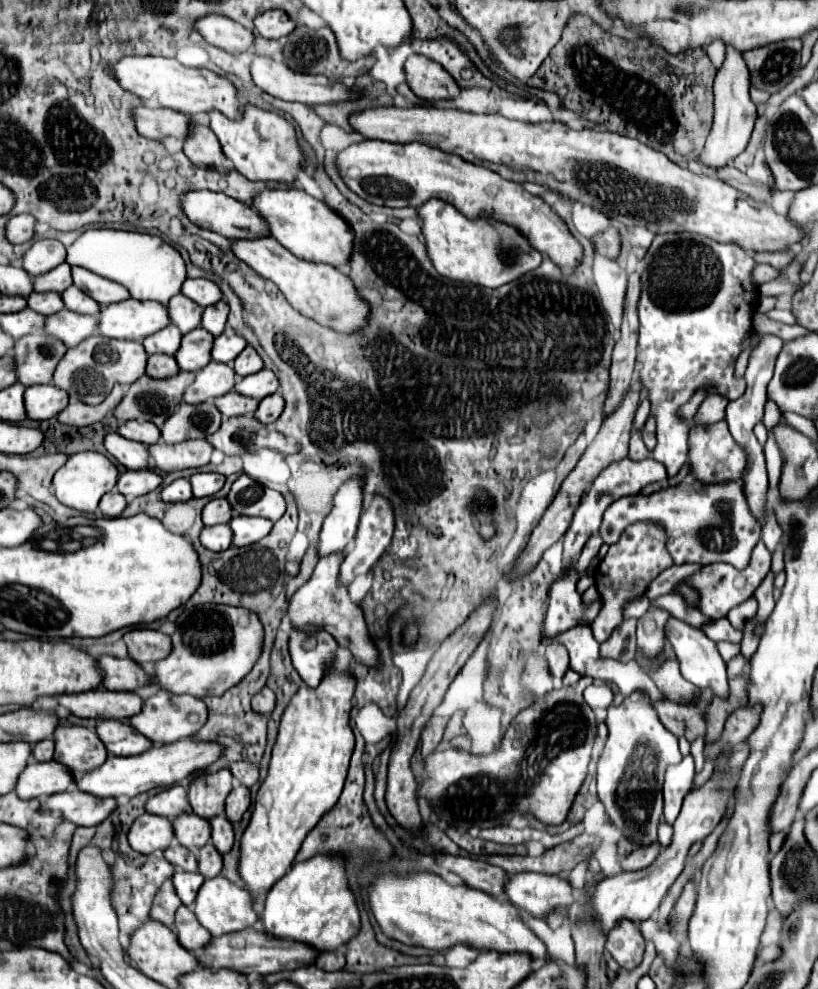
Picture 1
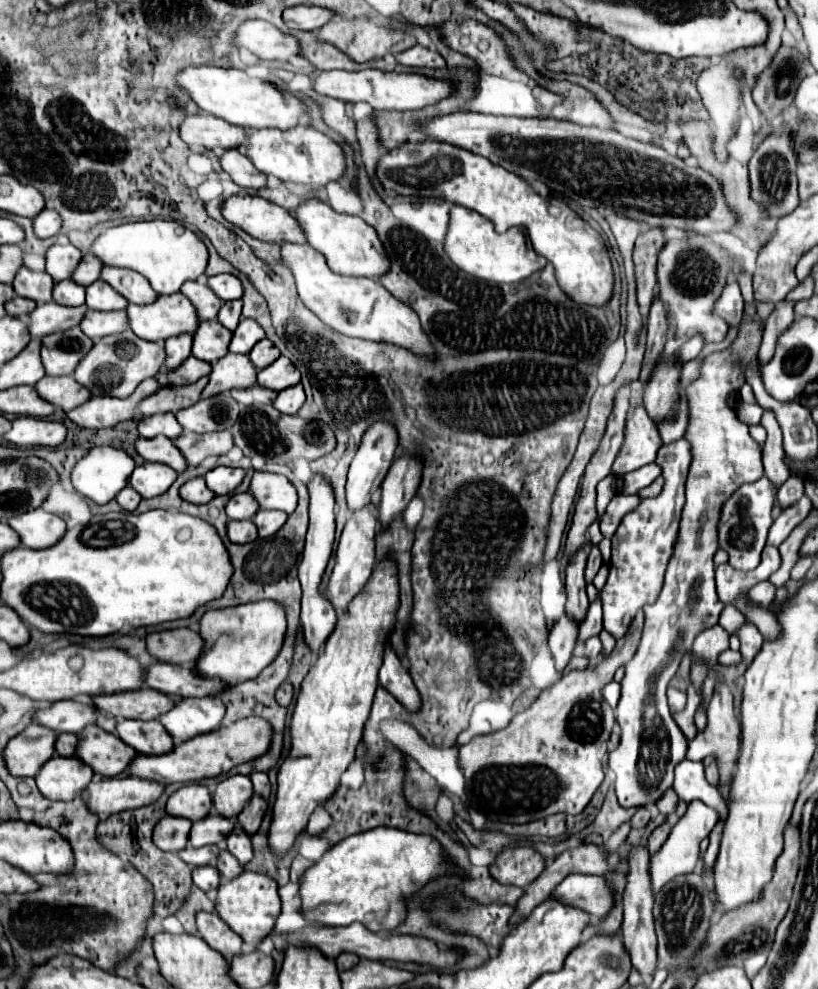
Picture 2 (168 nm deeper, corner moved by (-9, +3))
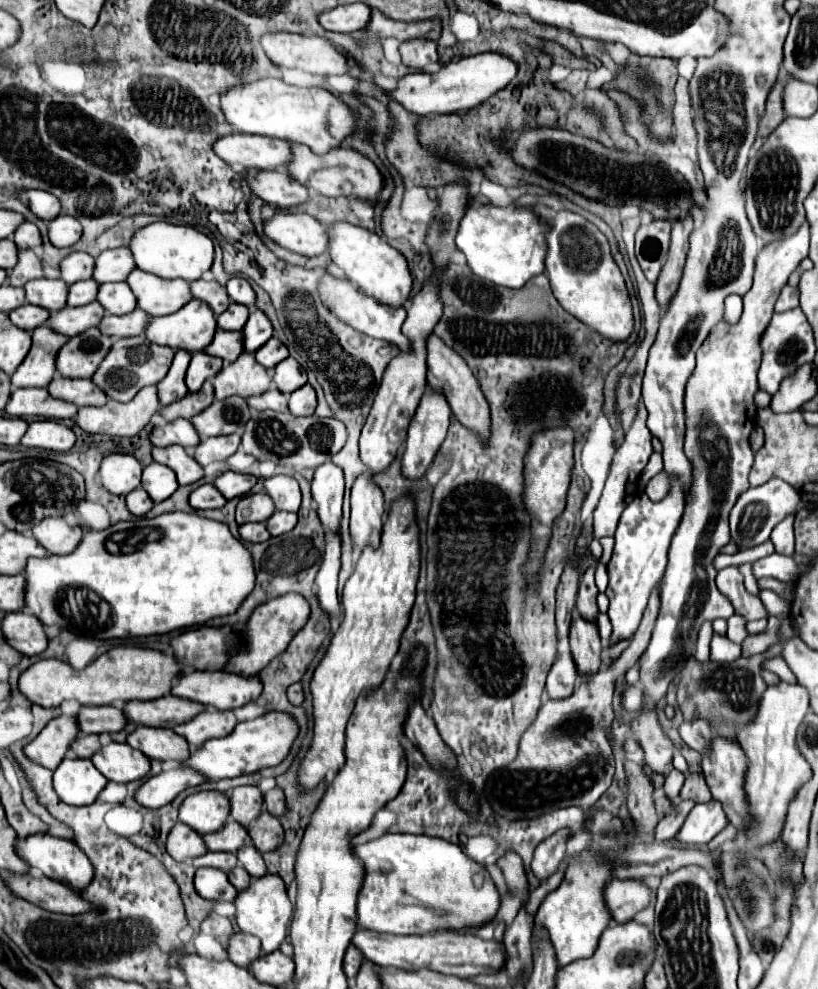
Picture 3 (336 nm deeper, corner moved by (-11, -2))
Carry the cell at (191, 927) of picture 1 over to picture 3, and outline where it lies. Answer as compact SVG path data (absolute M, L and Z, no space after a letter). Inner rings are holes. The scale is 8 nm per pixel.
M243 932L231 936L227 952L229 952L229 960L237 966L243 966L243 968L253 964L261 956L259 940L255 940L255 936L243 934Z

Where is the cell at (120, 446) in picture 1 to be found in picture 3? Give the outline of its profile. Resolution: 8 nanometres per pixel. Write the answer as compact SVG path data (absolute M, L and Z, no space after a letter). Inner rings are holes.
M183 446L153 448L153 460L169 466L177 474L179 486L187 486L187 484L193 484L203 478L203 468L191 454L185 452Z

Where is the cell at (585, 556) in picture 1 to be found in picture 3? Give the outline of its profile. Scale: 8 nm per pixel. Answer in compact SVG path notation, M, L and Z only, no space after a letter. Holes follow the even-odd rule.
M587 568L587 572L583 574L581 582L579 582L579 592L577 592L577 612L583 620L587 622L597 622L597 614L599 614L599 608L597 608L597 586L595 586L595 580L593 580L593 572L595 568Z

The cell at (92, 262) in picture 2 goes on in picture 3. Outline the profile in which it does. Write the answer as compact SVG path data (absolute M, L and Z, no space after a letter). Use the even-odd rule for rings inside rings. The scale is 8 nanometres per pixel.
M127 246L105 250L95 260L93 278L99 284L123 282L135 270L135 260L131 260L131 250Z

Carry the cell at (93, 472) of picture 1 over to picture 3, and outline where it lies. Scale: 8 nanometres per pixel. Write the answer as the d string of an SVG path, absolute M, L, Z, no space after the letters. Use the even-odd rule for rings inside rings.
M107 454L99 470L99 482L111 494L129 494L141 484L143 466L131 454Z

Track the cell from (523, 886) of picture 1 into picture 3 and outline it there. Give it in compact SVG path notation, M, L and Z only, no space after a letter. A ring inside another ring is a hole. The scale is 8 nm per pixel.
M609 880L605 886L605 902L613 914L613 920L623 924L633 920L633 916L647 906L655 896L653 888L647 886L645 880Z

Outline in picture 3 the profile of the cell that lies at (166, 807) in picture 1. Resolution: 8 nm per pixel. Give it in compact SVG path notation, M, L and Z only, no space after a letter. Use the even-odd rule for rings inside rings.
M197 792L185 798L179 810L179 820L197 830L199 834L217 832L229 818L229 798L223 792Z

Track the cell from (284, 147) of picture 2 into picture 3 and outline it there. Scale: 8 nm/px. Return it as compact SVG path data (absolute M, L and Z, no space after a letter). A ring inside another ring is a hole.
M293 144L293 160L287 166L283 166L283 170L323 196L357 196L373 200L385 186L379 168L363 154L349 148L333 148L331 152L317 156L307 146Z

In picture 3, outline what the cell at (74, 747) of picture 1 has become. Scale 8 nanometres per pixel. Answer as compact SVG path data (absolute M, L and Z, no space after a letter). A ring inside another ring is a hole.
M109 742L91 760L95 768L111 782L127 784L133 780L141 780L151 770L151 760L143 756L143 752L119 742Z

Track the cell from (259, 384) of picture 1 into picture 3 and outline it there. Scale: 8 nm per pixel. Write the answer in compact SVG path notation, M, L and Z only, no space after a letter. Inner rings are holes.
M287 358L275 366L273 382L283 394L291 394L307 384L307 370L295 358Z

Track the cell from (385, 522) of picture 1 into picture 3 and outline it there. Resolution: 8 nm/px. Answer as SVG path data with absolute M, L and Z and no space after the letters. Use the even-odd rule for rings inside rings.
M431 388L423 394L419 408L409 424L409 436L405 442L405 452L403 452L403 476L407 478L421 478L427 470L427 466L433 462L437 450L441 448L447 428L451 420L451 408L443 396L443 392L431 392Z

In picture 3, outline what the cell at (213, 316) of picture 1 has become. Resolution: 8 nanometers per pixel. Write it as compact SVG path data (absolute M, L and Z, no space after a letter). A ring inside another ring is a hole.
M231 304L219 318L217 318L217 324L219 328L223 330L243 330L243 324L247 322L249 318L249 308L243 306L243 304Z

